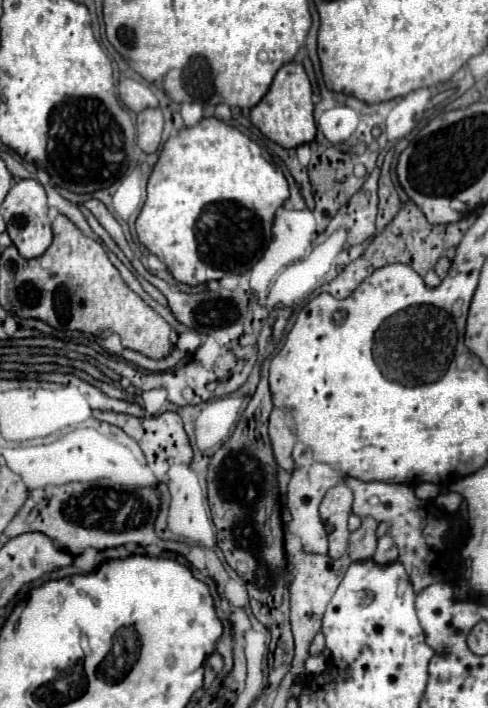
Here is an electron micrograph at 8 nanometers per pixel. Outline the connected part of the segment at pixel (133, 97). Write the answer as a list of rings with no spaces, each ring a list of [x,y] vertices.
[[[124,78],[124,80],[120,80],[118,90],[120,90],[120,100],[134,112],[158,106],[158,98],[154,96],[154,92],[150,90],[148,84],[142,84],[132,78]]]

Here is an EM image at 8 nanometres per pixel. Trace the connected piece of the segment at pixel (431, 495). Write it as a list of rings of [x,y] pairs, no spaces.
[[[418,484],[414,488],[414,492],[416,492],[416,498],[420,498],[420,500],[434,500],[440,494],[440,486],[436,486],[436,484]]]

